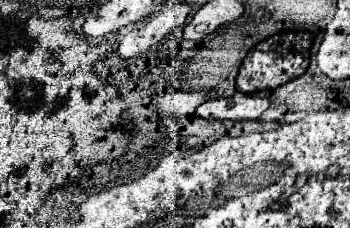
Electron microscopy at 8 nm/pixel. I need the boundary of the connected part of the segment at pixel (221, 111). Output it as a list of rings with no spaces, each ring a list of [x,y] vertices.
[[[236,92],[232,98],[218,98],[204,102],[198,106],[196,114],[200,118],[214,118],[214,120],[256,120],[262,112],[270,106],[268,98],[250,96]]]

